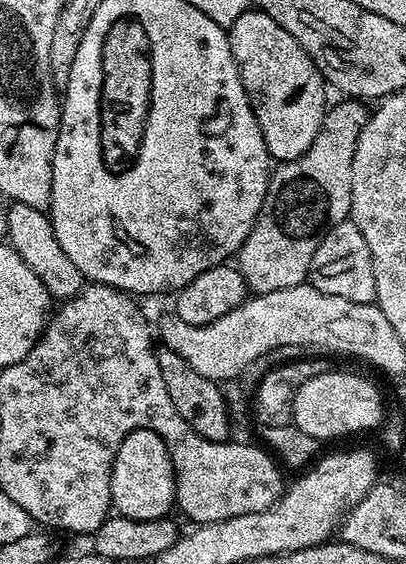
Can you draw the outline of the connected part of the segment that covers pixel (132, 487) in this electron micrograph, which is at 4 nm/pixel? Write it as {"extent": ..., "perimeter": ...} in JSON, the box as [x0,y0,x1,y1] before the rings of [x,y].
{"extent":[110,430,175,520],"perimeter":[[[133,430],[120,444],[110,477],[110,500],[123,518],[156,520],[167,517],[175,505],[174,466],[166,451],[166,441],[151,430]]]}

